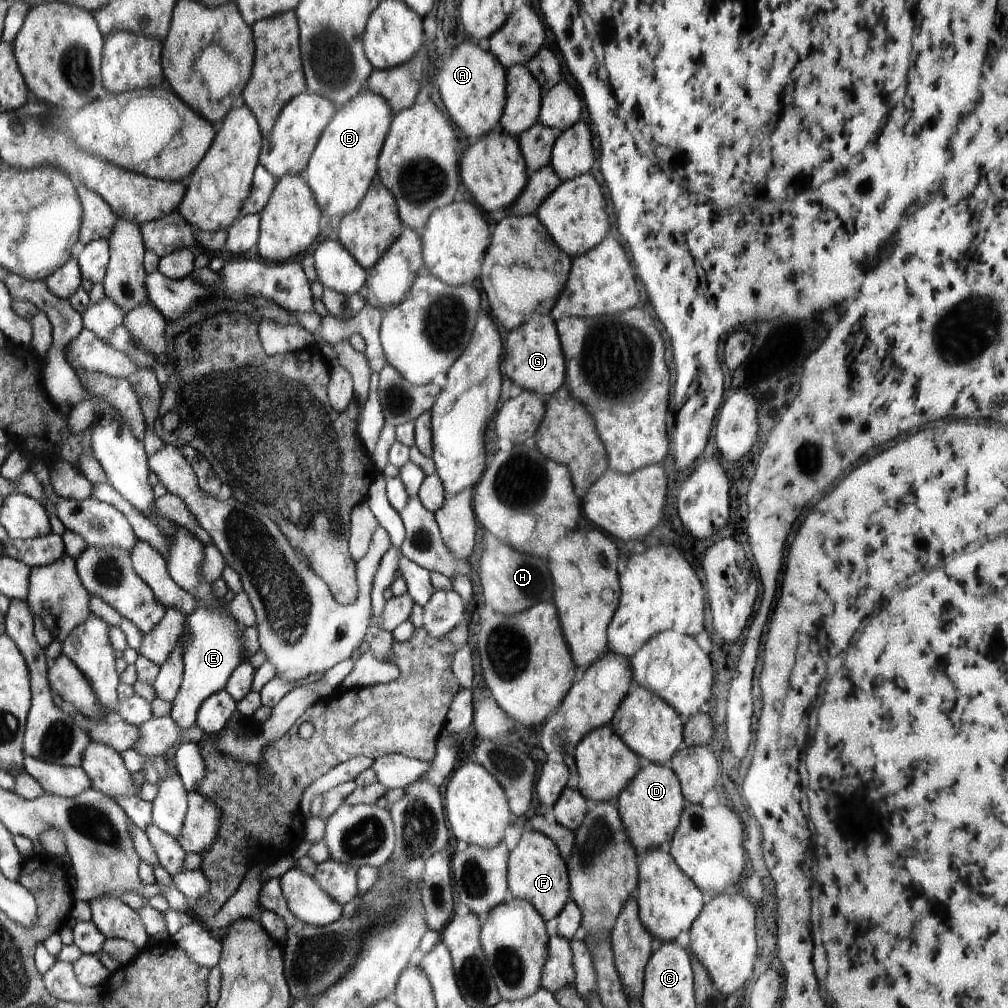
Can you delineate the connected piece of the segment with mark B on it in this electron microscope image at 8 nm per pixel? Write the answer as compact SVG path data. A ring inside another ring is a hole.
M363 86L349 103L336 108L336 110L332 120L322 131L318 144L309 158L306 170L301 174L314 193L324 219L329 219L330 216L344 216L359 207L368 188L377 180L377 162L394 115L389 104L380 95L370 93L366 86Z

